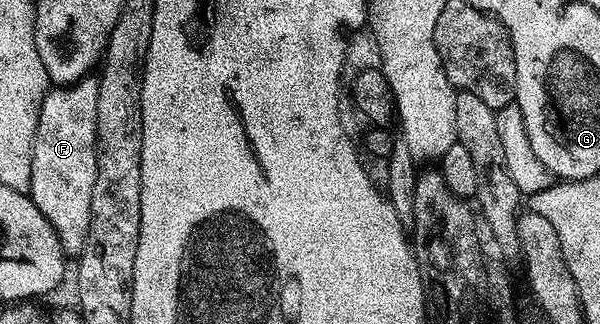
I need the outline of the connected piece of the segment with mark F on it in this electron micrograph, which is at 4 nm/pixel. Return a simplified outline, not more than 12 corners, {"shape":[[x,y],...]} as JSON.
{"shape":[[99,78],[49,90],[32,150],[34,205],[65,256],[84,253]]}

